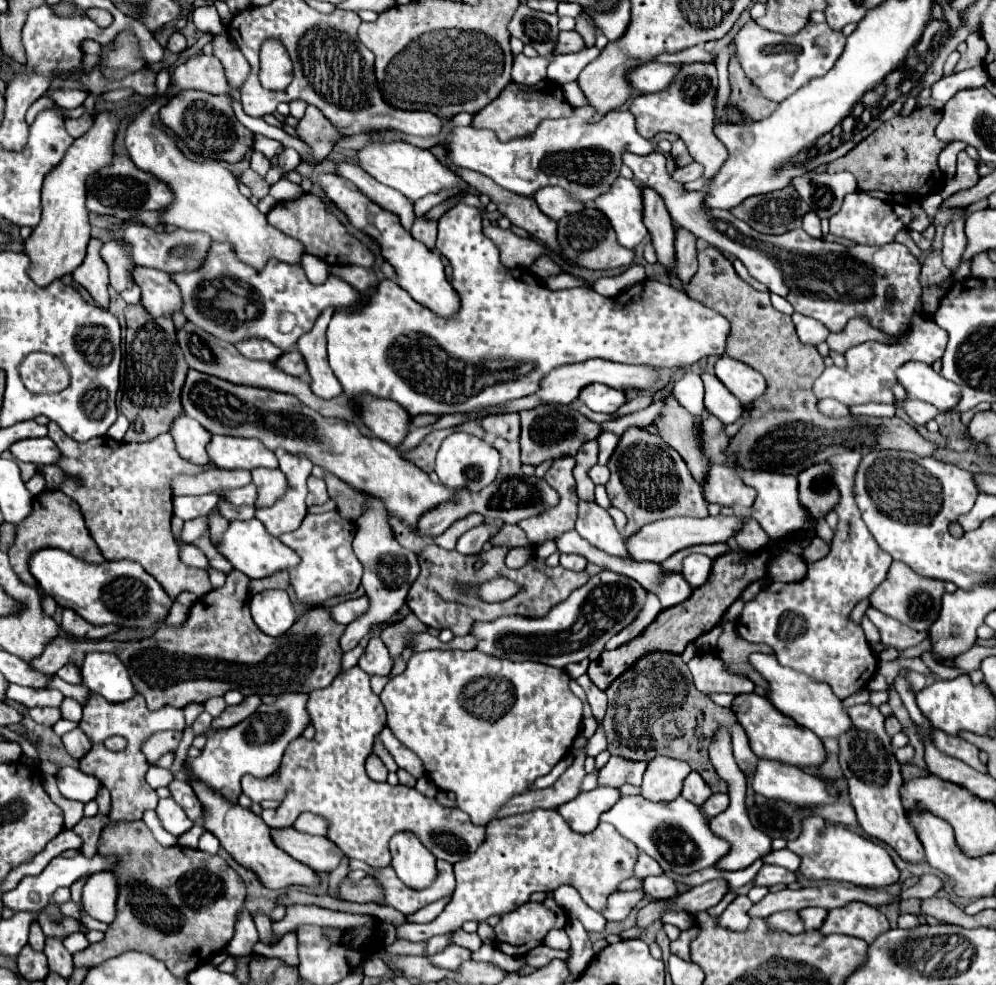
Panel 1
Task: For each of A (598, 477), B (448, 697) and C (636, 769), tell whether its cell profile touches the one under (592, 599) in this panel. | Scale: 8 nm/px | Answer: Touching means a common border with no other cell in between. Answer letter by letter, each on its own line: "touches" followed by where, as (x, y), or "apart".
A: apart
B: touches (519, 661)
C: apart

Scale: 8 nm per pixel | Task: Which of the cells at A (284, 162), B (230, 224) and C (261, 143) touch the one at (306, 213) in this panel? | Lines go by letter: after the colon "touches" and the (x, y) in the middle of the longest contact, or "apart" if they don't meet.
A: apart
B: touches (284, 234)
C: apart

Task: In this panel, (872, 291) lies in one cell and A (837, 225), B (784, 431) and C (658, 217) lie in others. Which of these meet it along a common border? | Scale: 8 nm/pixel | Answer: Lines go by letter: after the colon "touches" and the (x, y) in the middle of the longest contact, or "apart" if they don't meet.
A: touches (875, 245)
B: touches (717, 248)
C: touches (661, 196)

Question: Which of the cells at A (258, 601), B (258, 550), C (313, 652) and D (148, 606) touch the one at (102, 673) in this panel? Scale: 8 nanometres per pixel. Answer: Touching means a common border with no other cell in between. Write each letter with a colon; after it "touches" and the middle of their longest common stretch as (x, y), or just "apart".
A: apart
B: apart
C: touches (108, 653)
D: apart

